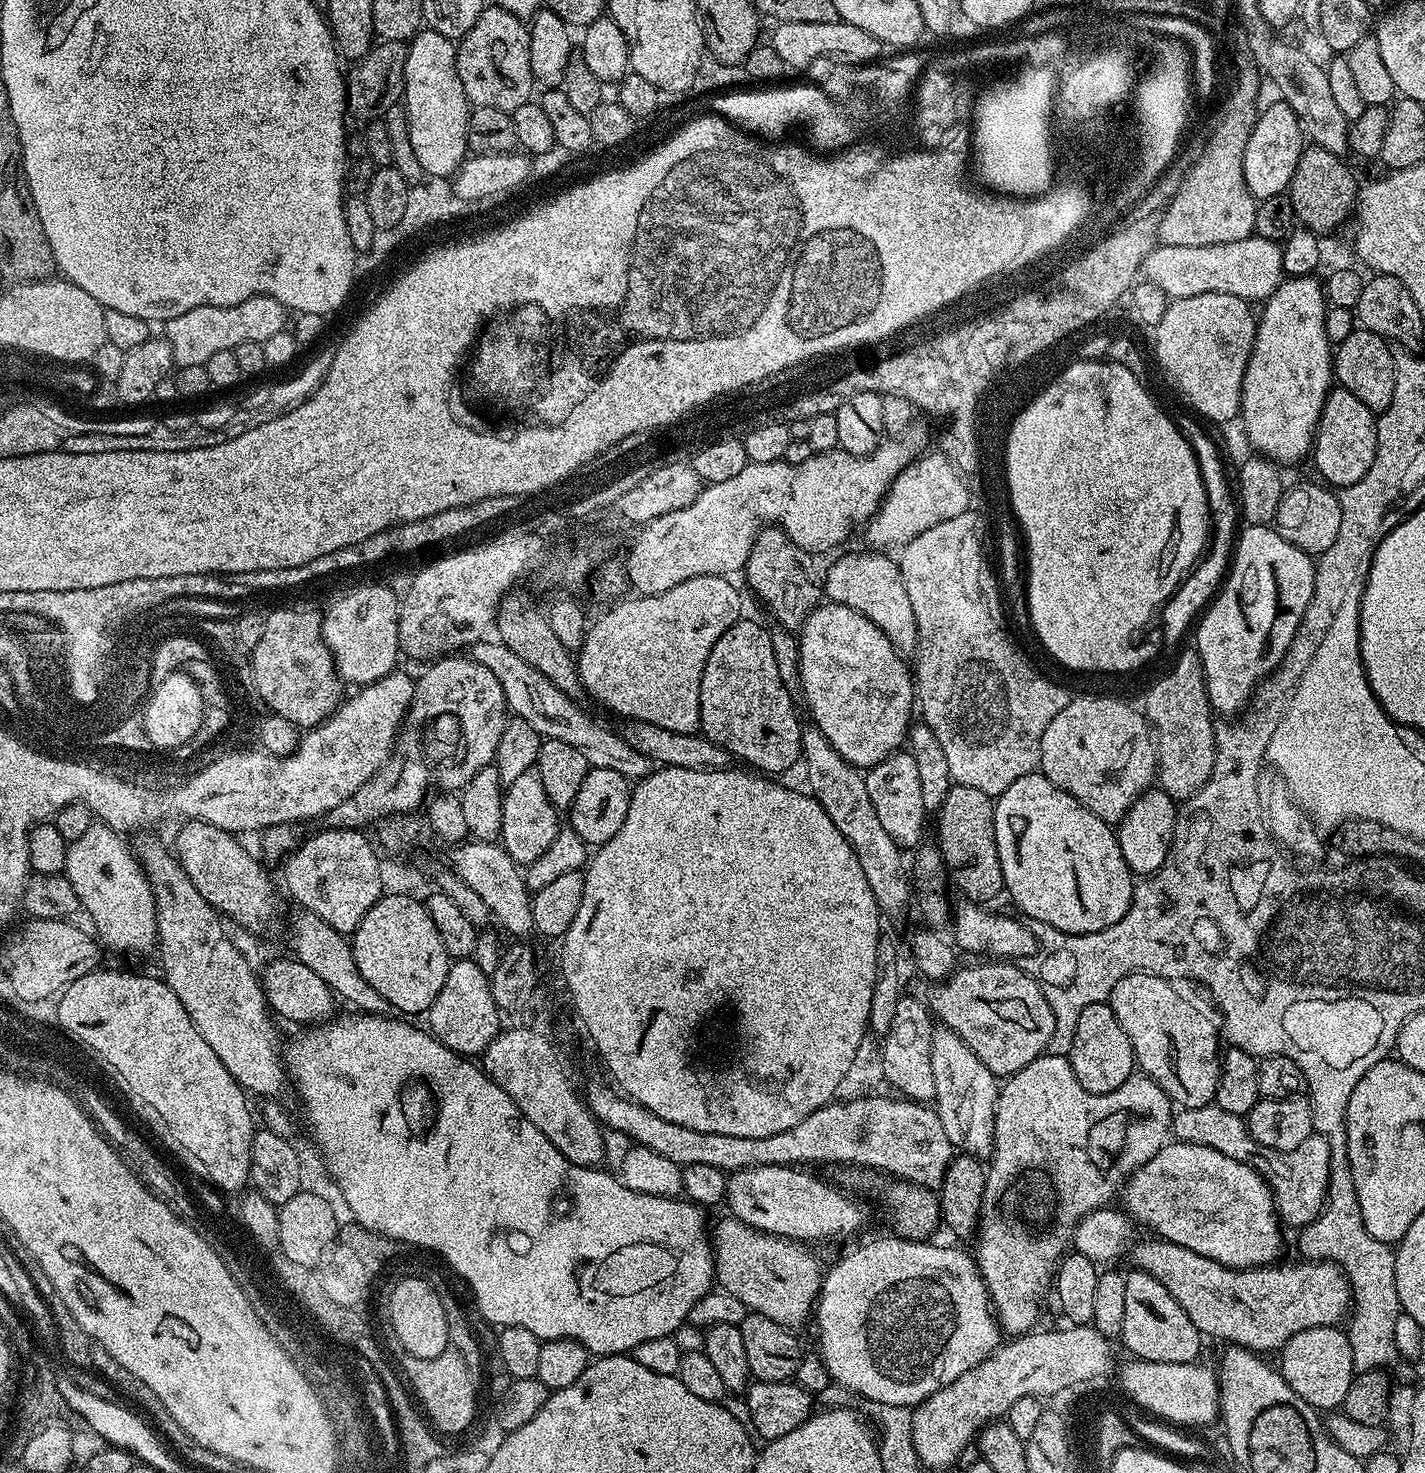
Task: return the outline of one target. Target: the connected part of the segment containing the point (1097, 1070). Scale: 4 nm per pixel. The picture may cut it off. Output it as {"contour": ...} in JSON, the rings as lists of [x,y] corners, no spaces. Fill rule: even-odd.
{"contour":[[[1111,1003],[1091,1004],[1078,1014],[1078,1026],[1074,1030],[1072,1049],[1066,1053],[1072,1063],[1074,1074],[1090,1094],[1106,1094],[1110,1090],[1118,1090],[1126,1078],[1134,1075],[1134,1057],[1130,1038],[1126,1038],[1126,1030],[1114,1018]]]}

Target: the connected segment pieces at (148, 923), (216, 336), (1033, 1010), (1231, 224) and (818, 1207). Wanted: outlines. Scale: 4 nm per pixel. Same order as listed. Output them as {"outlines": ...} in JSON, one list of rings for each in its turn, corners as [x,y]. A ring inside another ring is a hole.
{"outlines":[[[[94,822],[82,838],[71,841],[66,854],[63,875],[74,886],[74,894],[78,894],[80,907],[92,919],[95,935],[105,949],[113,948],[116,952],[148,952],[153,951],[156,938],[156,898],[152,893],[144,867],[136,859],[133,849],[124,845],[125,837],[106,824]]],[[[251,296],[246,298],[246,302],[238,302],[238,306],[198,306],[194,310],[186,310],[186,314],[163,321],[162,336],[168,341],[173,361],[185,368],[205,364],[213,354],[233,350],[242,342],[264,345],[266,338],[274,338],[274,334],[285,331],[289,320],[289,309],[282,302],[269,296]]],[[[1016,962],[992,963],[996,964],[957,967],[951,976],[933,987],[936,989],[929,994],[926,1004],[943,1027],[954,1030],[978,1054],[986,1070],[998,1078],[1007,1078],[1045,1055],[1052,1043],[1056,1019],[1035,975],[1027,976]]],[[[1242,70],[1240,83],[1233,92],[1216,140],[1211,140],[1204,160],[1196,165],[1191,179],[1169,201],[1160,213],[1160,224],[1156,235],[1160,244],[1166,246],[1214,246],[1222,242],[1238,242],[1254,233],[1254,214],[1258,201],[1252,197],[1244,177],[1244,155],[1246,142],[1256,123],[1252,121],[1252,97],[1261,99],[1261,73],[1257,70]]],[[[779,1164],[743,1168],[728,1176],[724,1191],[727,1211],[742,1223],[768,1232],[787,1236],[797,1242],[832,1240],[835,1236],[852,1236],[864,1224],[864,1212],[855,1195],[835,1183],[827,1184],[800,1166]]]]}

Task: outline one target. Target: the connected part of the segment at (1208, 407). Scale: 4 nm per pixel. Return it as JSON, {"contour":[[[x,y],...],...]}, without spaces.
{"contour":[[[1194,294],[1190,298],[1172,300],[1162,322],[1154,329],[1156,336],[1156,360],[1168,371],[1168,376],[1180,387],[1188,404],[1200,416],[1216,424],[1228,424],[1240,414],[1242,378],[1246,374],[1246,362],[1252,353],[1256,337],[1257,317],[1251,312],[1249,301],[1234,294]]]}

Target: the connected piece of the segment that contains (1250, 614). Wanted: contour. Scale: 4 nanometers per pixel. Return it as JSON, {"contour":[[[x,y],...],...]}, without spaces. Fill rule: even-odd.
{"contour":[[[1248,524],[1245,529],[1235,541],[1230,571],[1222,587],[1199,617],[1194,628],[1194,647],[1202,662],[1208,700],[1212,703],[1213,713],[1220,715],[1221,712],[1224,715],[1221,717],[1224,718],[1243,713],[1256,689],[1260,687],[1260,681],[1273,675],[1276,667],[1284,661],[1284,655],[1290,650],[1294,634],[1306,614],[1306,606],[1310,606],[1316,577],[1313,557],[1298,550],[1298,546],[1286,542],[1286,538],[1278,535],[1275,527],[1267,524]]]}

